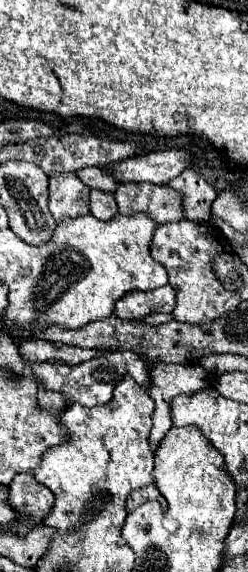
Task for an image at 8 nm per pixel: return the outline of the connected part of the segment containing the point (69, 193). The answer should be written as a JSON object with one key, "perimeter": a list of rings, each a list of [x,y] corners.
{"perimeter":[[[75,174],[49,176],[49,210],[55,220],[89,214],[89,188]]]}

